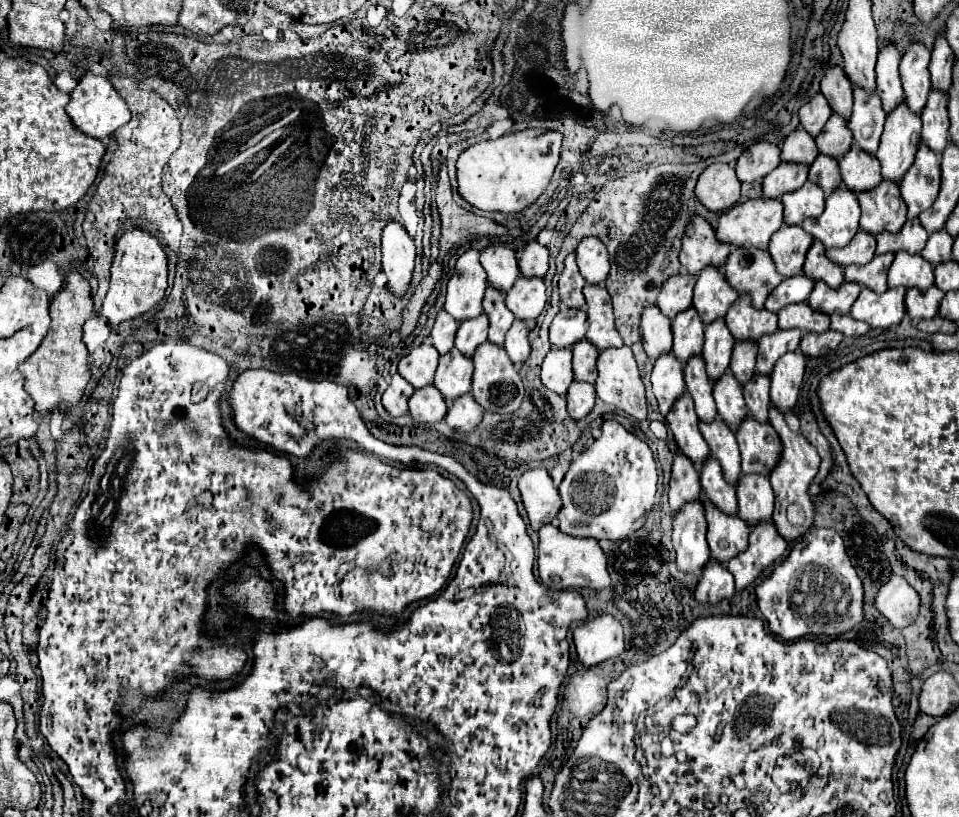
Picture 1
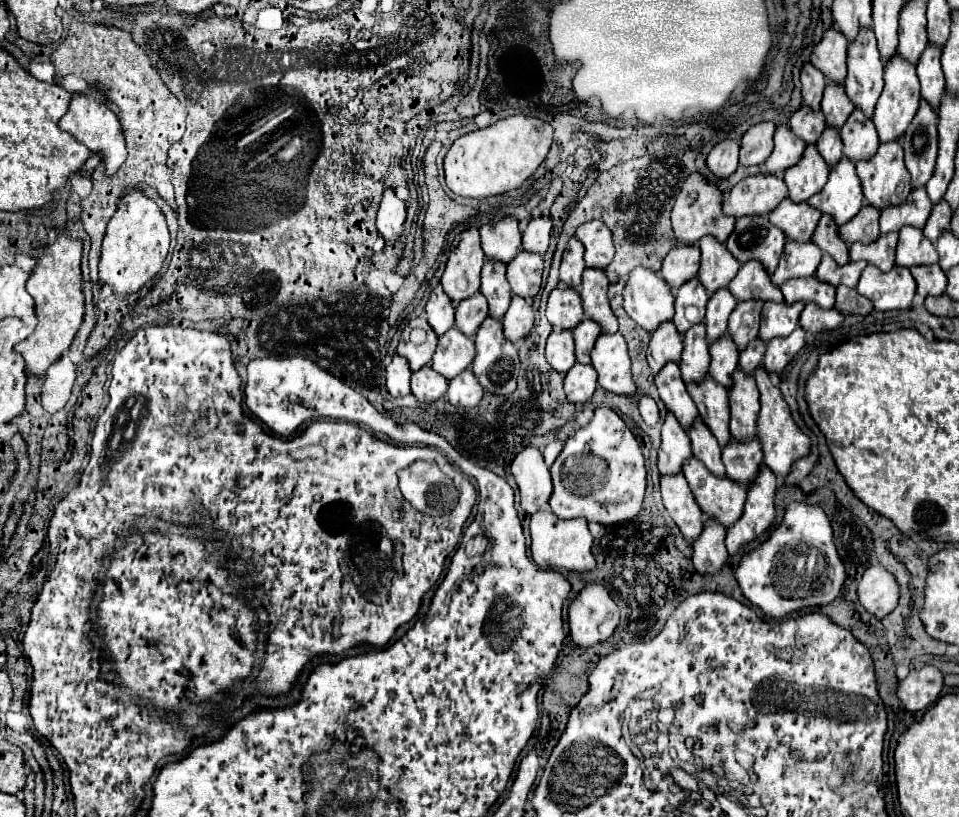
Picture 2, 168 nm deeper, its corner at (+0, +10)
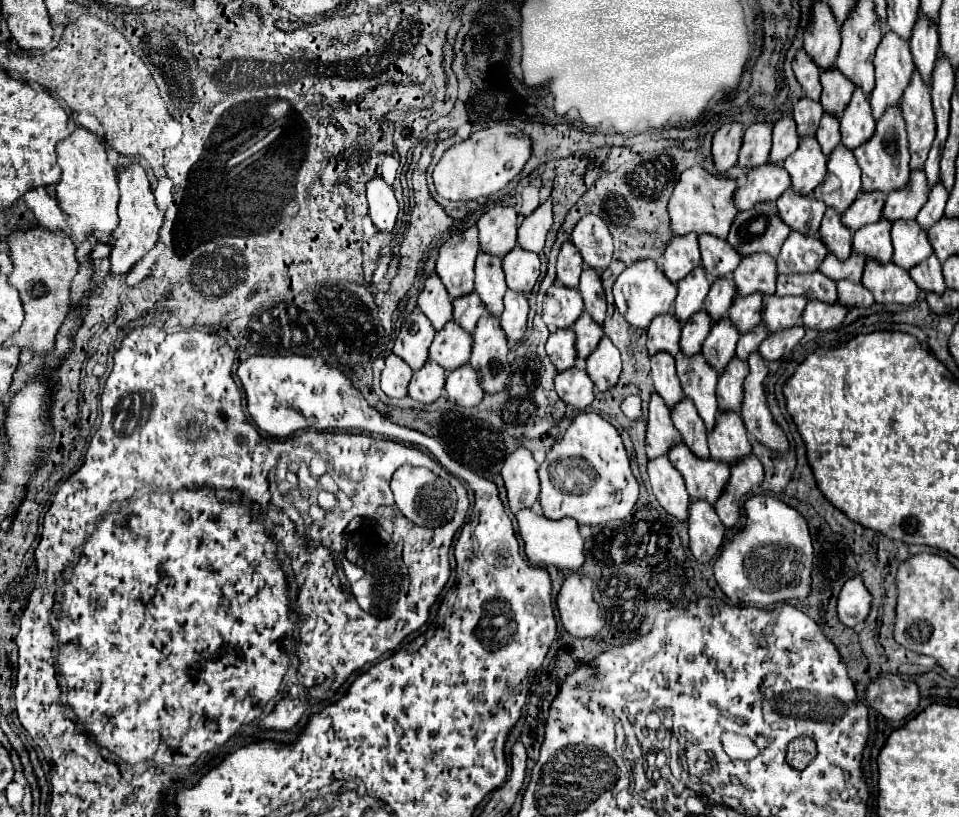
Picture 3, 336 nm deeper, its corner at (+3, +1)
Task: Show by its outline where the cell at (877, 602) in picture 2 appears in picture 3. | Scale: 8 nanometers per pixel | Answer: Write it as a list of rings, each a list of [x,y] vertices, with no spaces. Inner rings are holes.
[[[860,577],[848,579],[838,597],[838,617],[848,627],[862,627],[872,611],[872,595]]]

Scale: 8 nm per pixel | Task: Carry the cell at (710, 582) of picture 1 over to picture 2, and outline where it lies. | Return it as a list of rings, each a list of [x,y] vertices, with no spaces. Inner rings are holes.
[[[705,520],[701,536],[693,542],[693,566],[699,574],[713,574],[723,568],[727,558],[725,528],[717,520]]]

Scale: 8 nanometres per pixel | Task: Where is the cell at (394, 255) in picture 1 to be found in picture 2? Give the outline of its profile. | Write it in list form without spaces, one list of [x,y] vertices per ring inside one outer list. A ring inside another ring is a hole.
[[[385,188],[379,212],[377,212],[377,230],[387,242],[399,240],[405,222],[405,204],[395,196],[391,188]]]

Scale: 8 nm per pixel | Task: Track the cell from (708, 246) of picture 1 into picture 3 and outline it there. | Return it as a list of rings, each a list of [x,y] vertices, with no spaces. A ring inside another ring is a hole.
[[[690,167],[680,175],[680,181],[670,197],[668,213],[670,213],[670,229],[674,235],[688,235],[688,233],[710,233],[718,239],[726,239],[730,225],[736,217],[734,209],[734,189],[736,181],[728,177],[714,177],[702,167]]]

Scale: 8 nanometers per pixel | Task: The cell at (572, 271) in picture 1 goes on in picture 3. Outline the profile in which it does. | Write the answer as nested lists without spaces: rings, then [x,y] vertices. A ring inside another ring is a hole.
[[[566,241],[562,245],[562,251],[558,255],[558,281],[566,287],[578,287],[578,279],[580,279],[580,273],[582,273],[582,257],[580,257],[580,251],[574,247],[572,241]]]

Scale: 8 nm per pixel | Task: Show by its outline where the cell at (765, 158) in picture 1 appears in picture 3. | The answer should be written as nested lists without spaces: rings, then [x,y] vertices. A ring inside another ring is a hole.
[[[754,123],[744,131],[744,141],[740,149],[740,167],[758,167],[768,161],[772,145],[772,125],[770,123]]]

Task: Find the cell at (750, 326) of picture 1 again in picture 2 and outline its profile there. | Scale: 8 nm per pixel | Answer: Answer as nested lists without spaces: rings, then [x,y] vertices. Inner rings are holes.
[[[749,260],[741,264],[737,276],[731,280],[729,290],[733,296],[743,302],[743,300],[771,300],[771,302],[781,302],[781,290],[771,284],[771,276],[765,270],[765,266],[757,260]]]

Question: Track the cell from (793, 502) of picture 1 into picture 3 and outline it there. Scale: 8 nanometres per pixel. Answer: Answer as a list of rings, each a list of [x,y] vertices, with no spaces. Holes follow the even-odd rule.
[[[756,353],[756,357],[750,357],[748,365],[750,365],[750,373],[746,377],[746,389],[744,389],[746,401],[742,407],[742,421],[748,429],[748,435],[772,451],[788,453],[790,449],[788,437],[784,435],[782,427],[774,421],[766,403],[764,379],[768,375],[768,369],[760,353]]]

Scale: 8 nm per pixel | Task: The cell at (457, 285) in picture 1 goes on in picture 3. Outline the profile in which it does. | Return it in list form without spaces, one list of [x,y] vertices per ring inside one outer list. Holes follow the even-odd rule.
[[[466,229],[458,239],[448,239],[438,253],[436,273],[446,285],[450,299],[474,291],[474,261],[480,253],[478,229]]]

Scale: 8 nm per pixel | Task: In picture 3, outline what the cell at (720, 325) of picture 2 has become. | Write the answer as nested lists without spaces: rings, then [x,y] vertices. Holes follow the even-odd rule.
[[[714,281],[706,297],[704,311],[710,315],[712,323],[718,323],[730,311],[732,301],[734,301],[734,285],[730,285],[730,281]]]

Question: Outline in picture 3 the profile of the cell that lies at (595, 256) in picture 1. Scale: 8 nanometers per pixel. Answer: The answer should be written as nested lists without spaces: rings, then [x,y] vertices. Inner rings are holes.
[[[584,215],[570,237],[588,267],[602,273],[610,265],[612,235],[600,217]]]

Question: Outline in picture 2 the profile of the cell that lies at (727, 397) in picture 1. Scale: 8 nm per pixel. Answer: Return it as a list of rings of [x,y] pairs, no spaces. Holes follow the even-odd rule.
[[[729,334],[721,336],[721,340],[717,340],[717,344],[709,344],[709,354],[711,354],[709,374],[725,388],[731,388],[733,372],[737,368],[737,360],[739,360],[739,350],[733,344],[733,340],[729,340]]]

